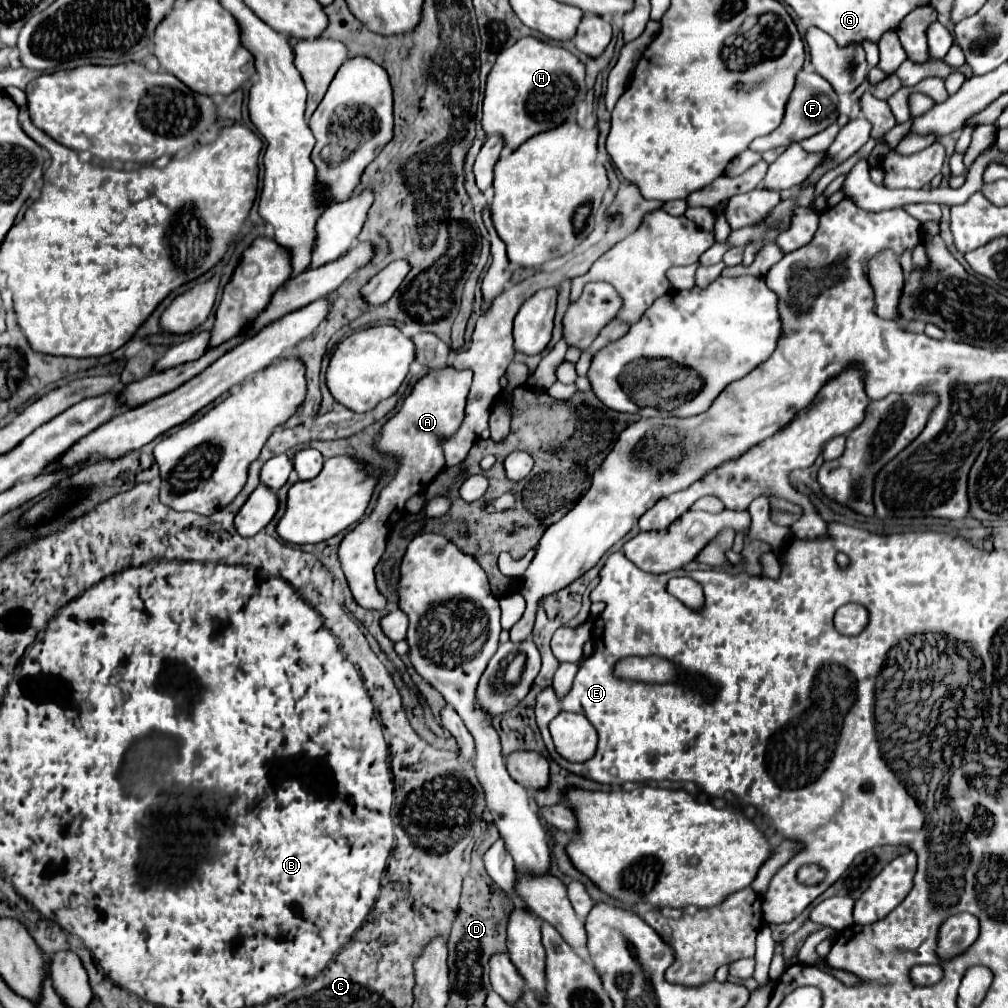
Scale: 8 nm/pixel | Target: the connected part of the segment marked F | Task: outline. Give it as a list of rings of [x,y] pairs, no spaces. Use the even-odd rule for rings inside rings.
[[[800,71],[796,75],[796,85],[788,97],[782,123],[770,135],[754,139],[750,143],[750,149],[764,153],[764,151],[776,149],[780,145],[788,147],[790,143],[800,143],[802,139],[808,139],[808,137],[824,131],[828,125],[832,125],[836,121],[836,117],[838,117],[838,95],[834,93],[832,85],[826,83],[826,79],[814,71]]]

